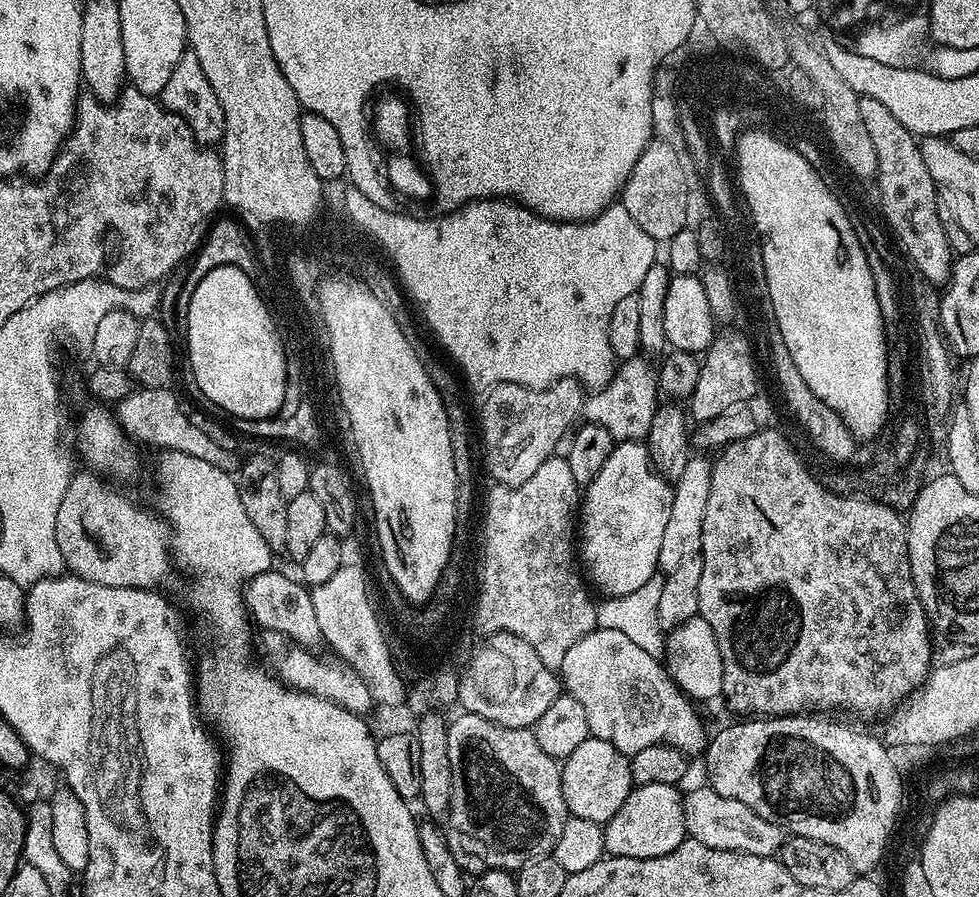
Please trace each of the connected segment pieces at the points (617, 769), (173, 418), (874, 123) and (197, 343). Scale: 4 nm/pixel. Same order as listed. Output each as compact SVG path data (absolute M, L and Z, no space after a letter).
M589 735L586 742L581 742L574 749L574 754L562 761L560 777L562 798L569 813L601 826L614 818L618 810L622 810L622 802L626 802L634 787L631 759L619 752L610 742L600 740L594 735Z
M137 387L128 396L122 398L115 405L114 415L120 424L120 429L128 437L129 441L140 444L152 443L154 447L160 448L164 452L181 452L190 454L190 458L198 458L201 462L206 462L210 466L218 466L225 470L233 466L233 453L222 450L219 446L214 446L205 432L198 430L189 419L189 413L184 412L178 397L172 393L171 387L167 388L142 388Z
M861 96L860 113L876 155L874 183L880 192L879 211L883 223L892 227L890 232L895 243L904 247L917 273L924 275L935 286L947 285L952 274L954 253L946 238L940 208L936 205L938 186L934 178L930 178L926 162L922 162L920 140L906 130L906 126L902 126L902 122L898 122L898 118L894 118L894 114L878 102L878 98Z
M232 265L218 266L198 283L190 301L186 325L188 325L188 364L196 379L196 388L212 404L217 404L232 418L270 419L275 417L283 404L287 388L286 358L283 342L276 324L260 297L257 281L240 268Z

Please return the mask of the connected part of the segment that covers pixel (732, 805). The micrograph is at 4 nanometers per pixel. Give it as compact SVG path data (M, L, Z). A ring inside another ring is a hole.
M707 786L696 788L692 793L689 791L685 795L684 813L688 836L702 842L702 846L710 846L714 850L775 857L786 839L786 833L781 825L766 822L766 818L754 814L750 806L734 798L722 798L722 794Z

